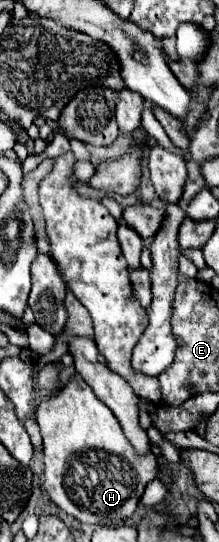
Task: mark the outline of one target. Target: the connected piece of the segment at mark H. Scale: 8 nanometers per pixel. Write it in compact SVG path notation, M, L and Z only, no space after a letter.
M74 374L60 388L60 392L40 402L36 410L36 420L44 440L44 488L50 500L64 512L86 524L106 526L130 518L140 502L146 484L156 478L156 456L152 452L138 454L132 448L112 410L92 392L92 388L88 388L88 384L84 384L80 374Z

